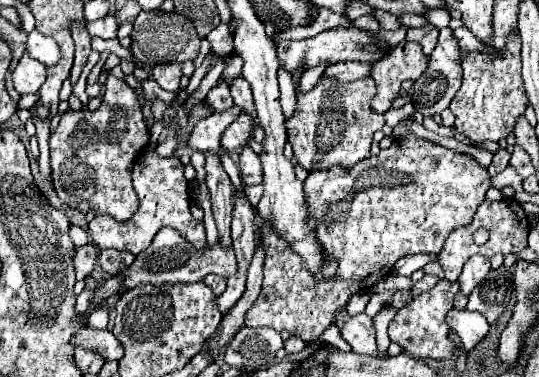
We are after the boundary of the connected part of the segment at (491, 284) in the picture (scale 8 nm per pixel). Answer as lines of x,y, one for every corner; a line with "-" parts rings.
502,265
498,269
492,269
486,275
486,279
478,287
474,287
474,291
468,297
466,309
482,313
488,323
496,323
500,315
506,311
514,293
514,281
510,279
508,269

